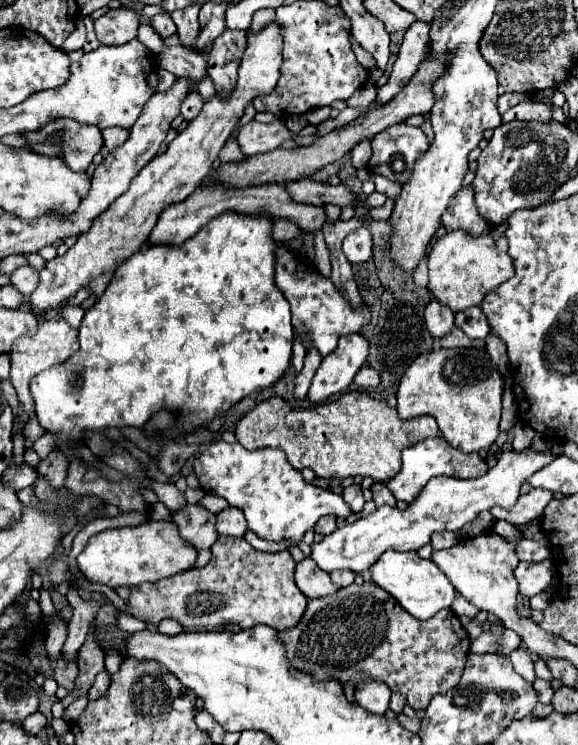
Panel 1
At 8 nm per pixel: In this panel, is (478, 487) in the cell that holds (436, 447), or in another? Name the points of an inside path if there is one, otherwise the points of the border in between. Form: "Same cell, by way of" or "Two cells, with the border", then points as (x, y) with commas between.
Two cells, with the border (408, 503), (411, 503), (423, 491), (427, 482), (435, 476), (445, 475), (460, 479), (480, 478), (487, 473), (491, 464)

